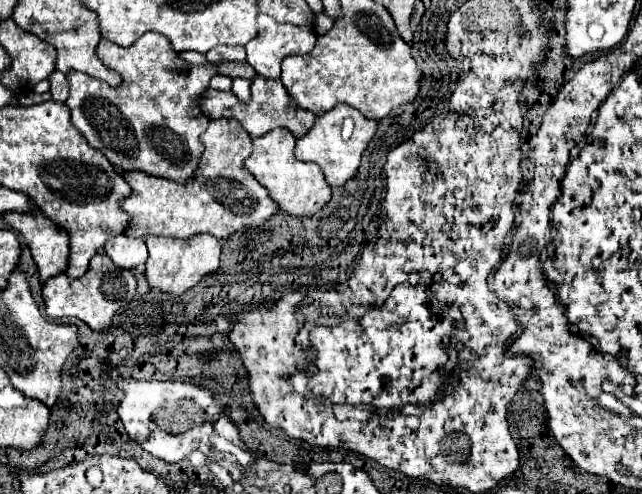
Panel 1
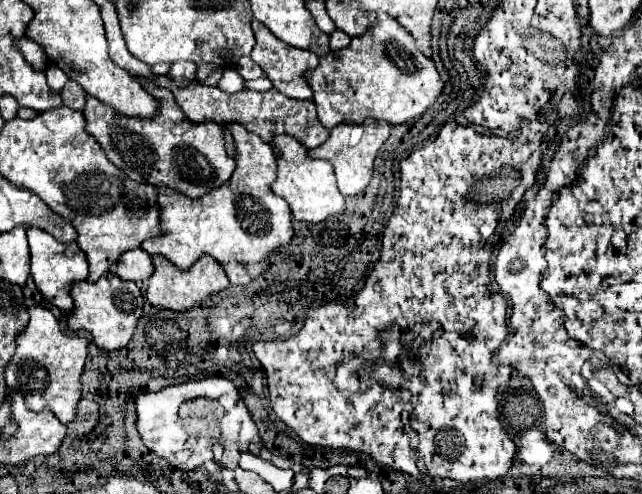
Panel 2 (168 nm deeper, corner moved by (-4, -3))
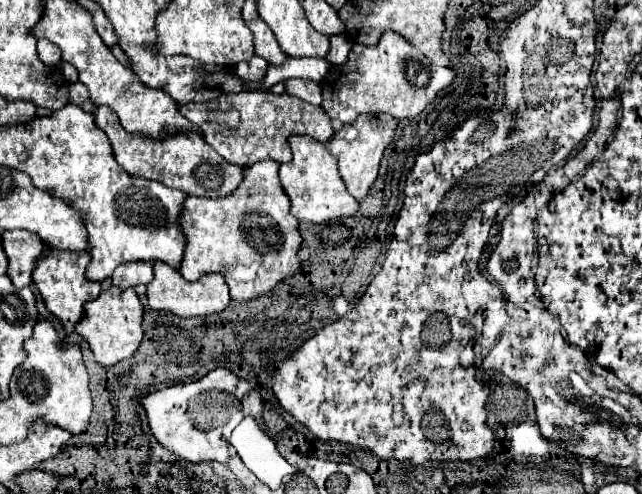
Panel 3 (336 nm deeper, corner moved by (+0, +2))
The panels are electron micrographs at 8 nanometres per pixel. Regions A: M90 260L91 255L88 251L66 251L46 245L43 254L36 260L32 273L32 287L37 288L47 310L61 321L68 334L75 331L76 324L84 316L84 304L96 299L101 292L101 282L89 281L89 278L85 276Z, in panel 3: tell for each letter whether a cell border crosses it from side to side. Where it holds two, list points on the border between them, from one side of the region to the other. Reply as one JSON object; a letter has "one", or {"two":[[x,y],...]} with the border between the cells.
{"A":"one"}

